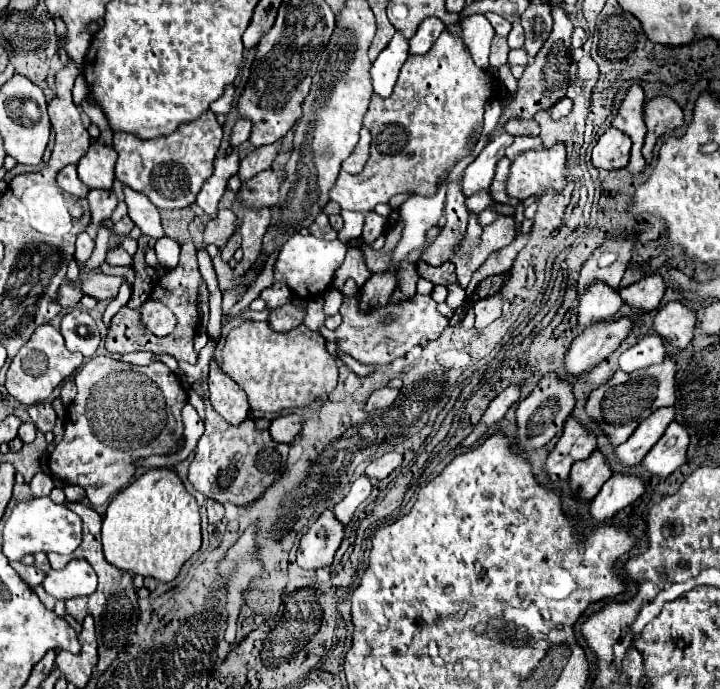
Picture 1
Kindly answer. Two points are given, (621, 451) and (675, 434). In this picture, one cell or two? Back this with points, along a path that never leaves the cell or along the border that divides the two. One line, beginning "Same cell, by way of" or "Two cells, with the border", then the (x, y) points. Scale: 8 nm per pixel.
Two cells, with the border (641, 464), (646, 454), (652, 449), (652, 446), (664, 435), (670, 422), (675, 421)

